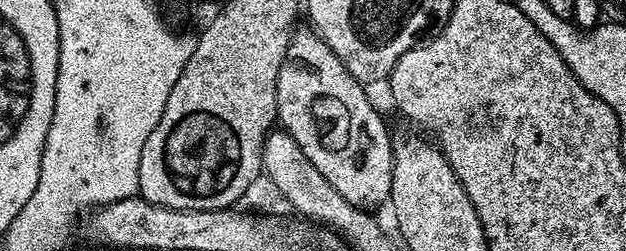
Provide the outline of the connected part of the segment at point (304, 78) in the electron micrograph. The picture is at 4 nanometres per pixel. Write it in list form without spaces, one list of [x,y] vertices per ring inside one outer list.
[[[299,25],[290,35],[284,64],[280,64],[280,76],[276,80],[277,121],[280,123],[281,129],[287,130],[292,136],[292,140],[296,140],[296,144],[300,144],[304,156],[308,156],[308,160],[312,160],[312,164],[316,164],[316,172],[320,172],[320,176],[324,176],[324,180],[328,180],[328,184],[332,184],[332,188],[336,188],[336,192],[340,192],[340,196],[344,196],[344,200],[348,200],[348,204],[363,208],[375,208],[374,206],[380,205],[381,202],[383,205],[389,199],[390,189],[392,188],[392,168],[394,167],[392,133],[390,134],[389,128],[386,127],[385,120],[374,111],[374,106],[370,103],[369,96],[366,95],[367,87],[356,81],[352,72],[348,72],[348,68],[344,68],[344,64],[340,64],[340,56],[336,56],[336,52],[332,52],[332,48],[328,48],[328,44],[324,44],[324,40],[315,30],[309,25],[302,25]]]

